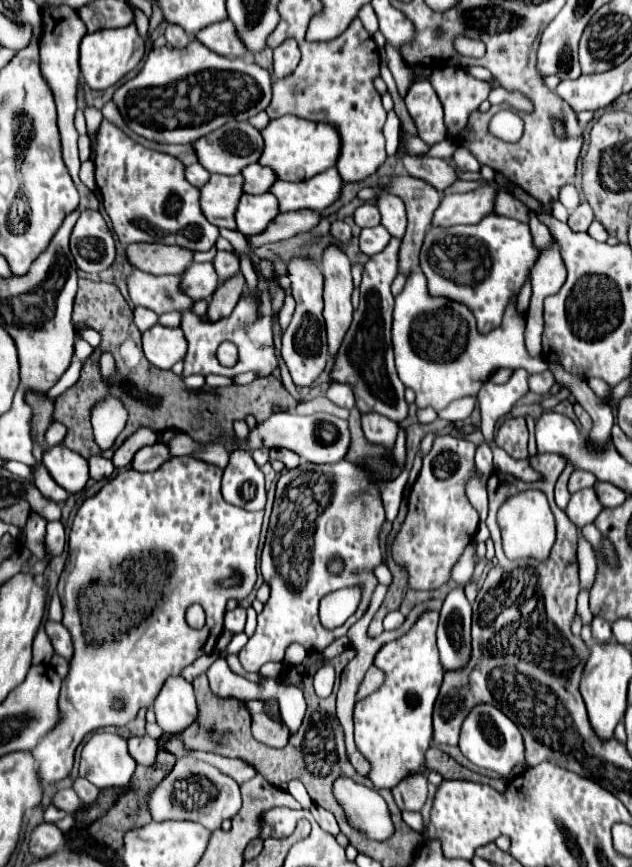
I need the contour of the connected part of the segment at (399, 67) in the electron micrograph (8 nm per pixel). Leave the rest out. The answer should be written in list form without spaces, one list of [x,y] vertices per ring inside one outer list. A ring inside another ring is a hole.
[[[386,46],[386,50],[388,50],[388,60],[390,60],[390,72],[394,74],[394,80],[396,80],[396,84],[398,84],[398,92],[400,92],[400,96],[404,96],[406,92],[408,92],[408,86],[410,86],[410,82],[412,82],[412,78],[408,78],[408,70],[406,70],[406,66],[402,64],[402,58],[400,58],[400,54],[396,54],[396,50],[392,50],[392,46]]]

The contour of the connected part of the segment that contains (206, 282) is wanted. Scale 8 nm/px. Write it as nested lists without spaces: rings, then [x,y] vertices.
[[[192,262],[180,280],[180,290],[192,300],[208,300],[216,288],[218,288],[218,278],[210,262],[208,264]]]

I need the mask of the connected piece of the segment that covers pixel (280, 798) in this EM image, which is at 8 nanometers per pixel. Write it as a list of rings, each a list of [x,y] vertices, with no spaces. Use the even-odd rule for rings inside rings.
[[[260,774],[242,782],[240,794],[242,794],[242,808],[236,816],[260,816],[262,818],[262,812],[266,812],[268,808],[274,808],[274,806],[301,809],[301,805],[288,792],[272,786]]]

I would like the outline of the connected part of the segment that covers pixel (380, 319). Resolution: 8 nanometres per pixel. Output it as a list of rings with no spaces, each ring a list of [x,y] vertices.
[[[392,238],[390,244],[380,254],[368,258],[368,262],[364,264],[360,284],[360,306],[354,310],[352,324],[334,356],[334,366],[330,370],[332,382],[348,384],[354,390],[356,404],[374,404],[372,410],[390,420],[404,420],[408,416],[404,384],[400,382],[394,368],[394,352],[390,340],[394,306],[390,284],[398,274],[398,248],[400,240]]]

